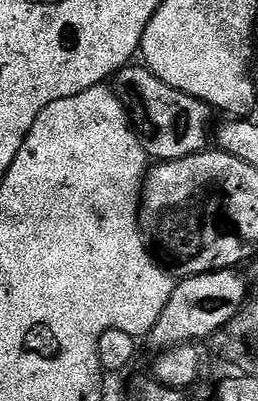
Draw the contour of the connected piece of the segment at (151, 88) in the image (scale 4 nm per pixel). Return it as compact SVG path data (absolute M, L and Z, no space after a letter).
M130 64L122 68L115 75L115 89L117 99L125 105L129 120L150 159L170 162L199 154L206 149L208 142L205 141L208 138L210 141L211 138L210 111L198 98L171 88L171 84L163 84L159 76L155 76L141 64Z

